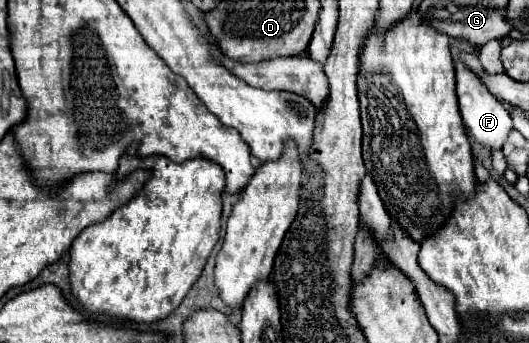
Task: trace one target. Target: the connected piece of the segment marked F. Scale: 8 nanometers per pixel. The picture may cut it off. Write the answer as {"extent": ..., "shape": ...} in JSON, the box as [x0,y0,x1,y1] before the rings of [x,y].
{"extent":[455,63,513,151],"shape":[[[455,63],[455,71],[457,71],[457,97],[459,97],[459,113],[463,119],[463,125],[467,129],[467,135],[471,139],[475,139],[477,143],[481,143],[483,147],[495,151],[501,149],[503,143],[507,141],[509,133],[513,131],[513,123],[511,123],[511,115],[509,111],[481,85],[481,81],[475,77],[475,73],[471,73],[471,69],[467,69],[463,63]]]}

